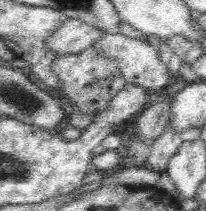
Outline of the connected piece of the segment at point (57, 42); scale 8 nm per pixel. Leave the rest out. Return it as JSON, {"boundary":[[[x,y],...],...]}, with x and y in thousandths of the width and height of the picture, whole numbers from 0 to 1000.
{"boundary":[[[306,85],[291,123],[214,190],[223,232],[272,261],[379,256],[437,223],[466,180],[495,175],[495,147],[379,90]]]}

